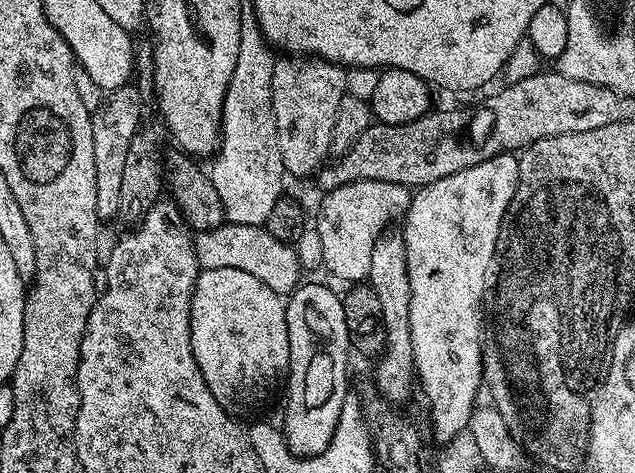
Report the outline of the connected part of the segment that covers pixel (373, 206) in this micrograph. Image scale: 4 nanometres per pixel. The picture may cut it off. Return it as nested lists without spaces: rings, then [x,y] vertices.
[[[352,181],[328,190],[321,201],[321,210],[317,213],[317,237],[321,240],[321,257],[325,265],[344,283],[361,283],[371,271],[371,253],[375,251],[375,243],[382,233],[390,228],[389,221],[404,218],[409,208],[411,193],[399,183],[386,181]]]

